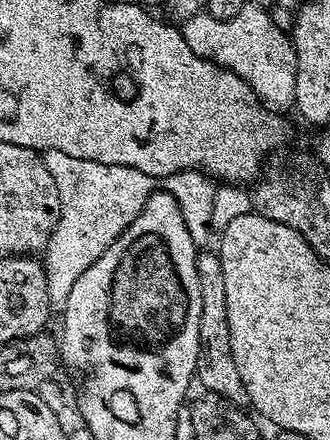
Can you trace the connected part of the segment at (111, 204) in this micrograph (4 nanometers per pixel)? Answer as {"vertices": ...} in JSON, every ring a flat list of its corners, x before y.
{"vertices":[[43,151,46,172,54,176,58,184,60,219,42,251,46,272,46,288,52,310,63,311,70,300,70,288,122,236,122,232,140,215,146,200,154,192,154,180,146,172,138,172,133,166,98,164,94,160,78,160,78,156,66,156,66,152]]}

